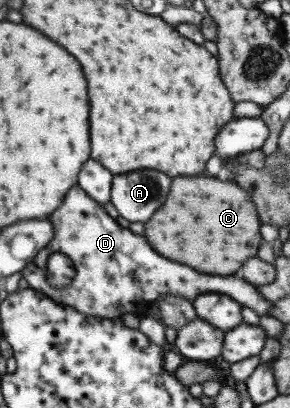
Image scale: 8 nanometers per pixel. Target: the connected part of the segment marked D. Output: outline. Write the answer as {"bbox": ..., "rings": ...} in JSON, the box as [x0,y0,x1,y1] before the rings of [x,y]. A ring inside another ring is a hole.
{"bbox":[21,185,273,319],"rings":[[[78,185],[68,191],[62,205],[48,220],[52,223],[54,236],[50,244],[40,250],[21,271],[23,278],[28,281],[30,288],[46,294],[58,304],[68,304],[86,316],[114,319],[122,318],[125,313],[134,313],[142,317],[147,307],[162,296],[179,296],[194,301],[200,295],[210,293],[224,293],[259,316],[271,315],[273,303],[264,299],[256,287],[239,274],[202,275],[192,267],[168,261],[154,251],[144,236],[121,227],[108,215],[102,204],[86,195]],[[53,253],[63,253],[73,261],[76,273],[71,285],[56,289],[47,282],[47,261]]]}

